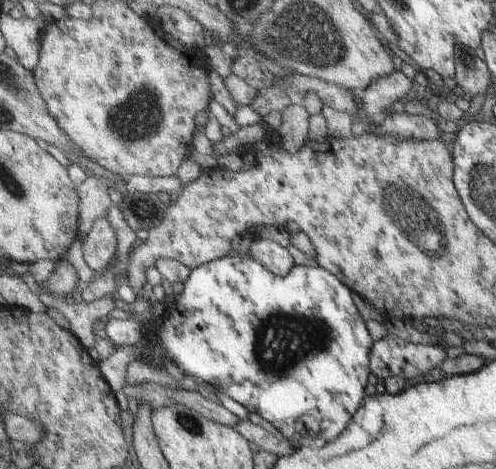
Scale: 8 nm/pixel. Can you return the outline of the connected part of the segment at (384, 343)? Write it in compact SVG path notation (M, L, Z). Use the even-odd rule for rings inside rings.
M388 334L374 342L372 368L377 378L404 379L424 376L428 370L440 367L446 358L445 349L408 343L396 335Z

